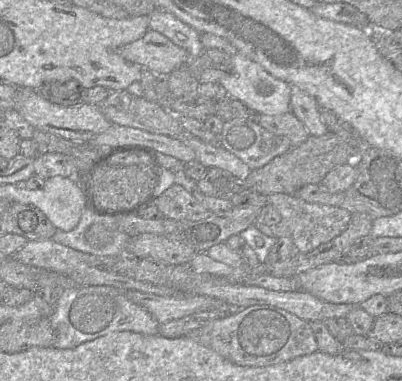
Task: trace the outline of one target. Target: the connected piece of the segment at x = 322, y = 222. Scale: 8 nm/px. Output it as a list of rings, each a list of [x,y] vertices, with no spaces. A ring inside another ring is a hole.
[[[274,193],[266,197],[266,203],[272,205],[280,214],[284,226],[289,230],[295,251],[310,253],[322,244],[341,235],[348,227],[351,214],[342,208],[308,203],[296,195]]]

